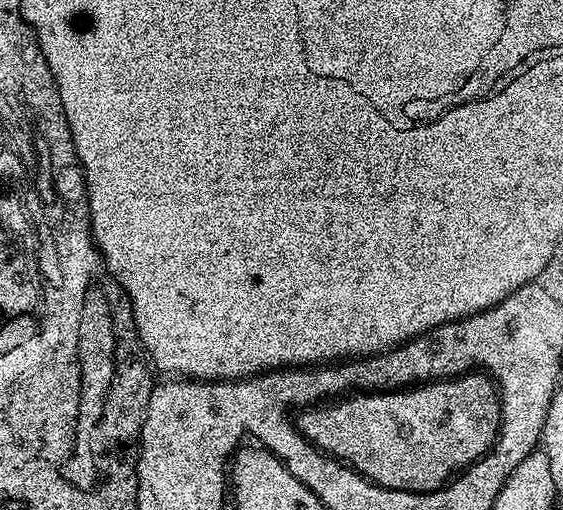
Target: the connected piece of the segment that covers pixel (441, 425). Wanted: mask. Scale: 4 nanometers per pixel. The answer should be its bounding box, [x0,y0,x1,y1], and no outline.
[296,370,501,493]

